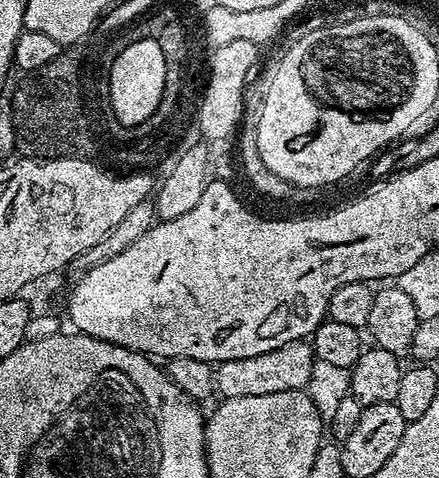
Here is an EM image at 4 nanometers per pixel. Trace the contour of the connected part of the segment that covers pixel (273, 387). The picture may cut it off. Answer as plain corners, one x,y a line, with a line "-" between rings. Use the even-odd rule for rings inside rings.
295,340
278,350
266,350
254,358
238,358
215,365
216,391
224,398
254,398
258,394
282,394
307,389
317,359
311,343

